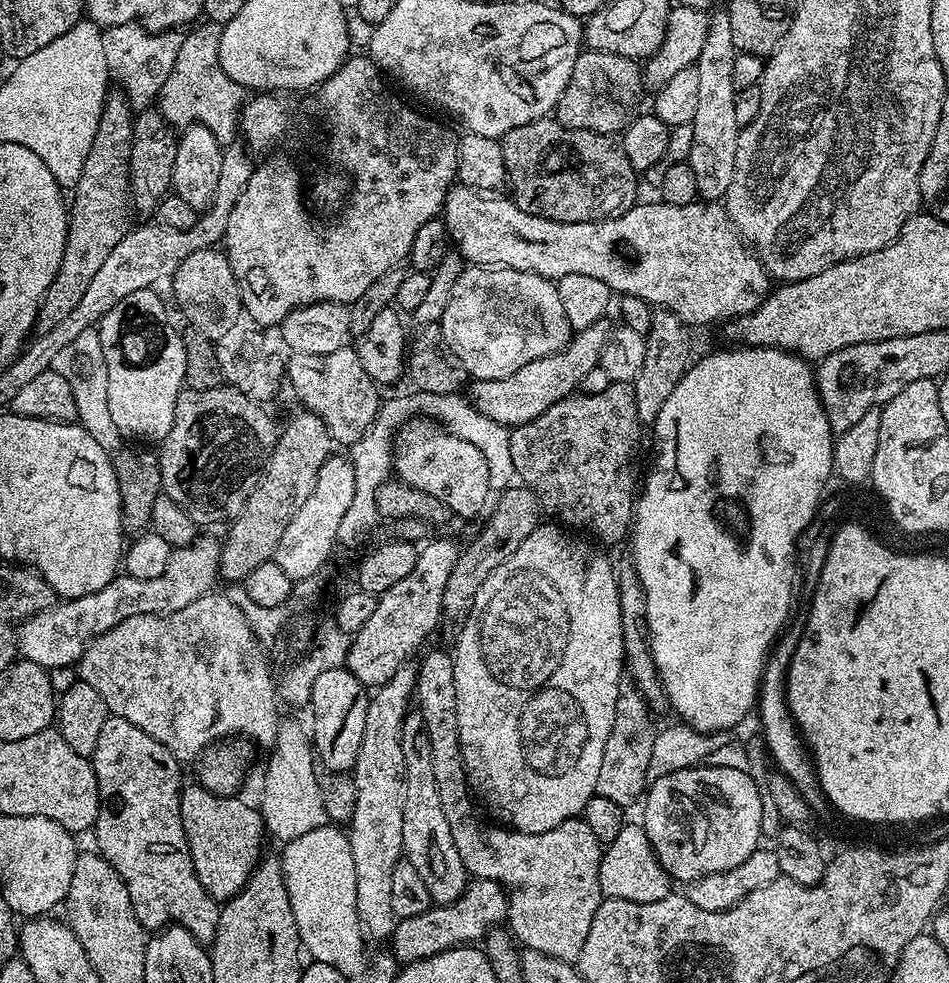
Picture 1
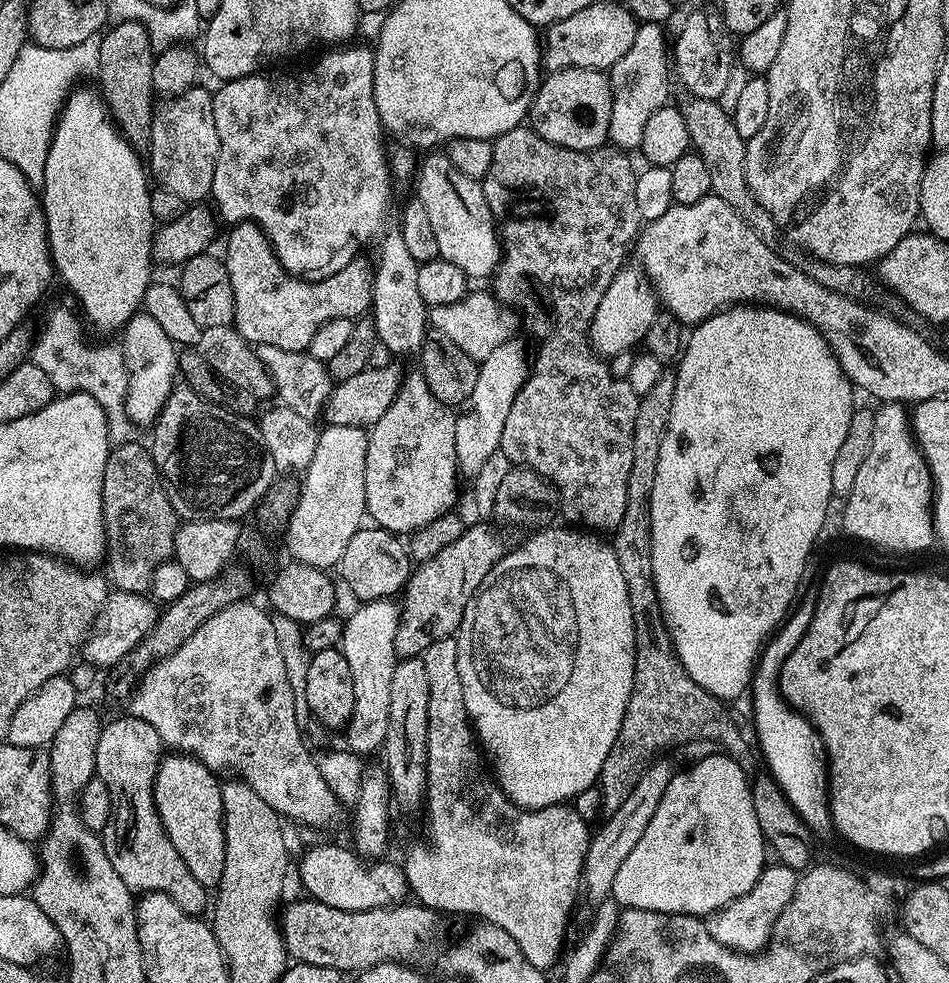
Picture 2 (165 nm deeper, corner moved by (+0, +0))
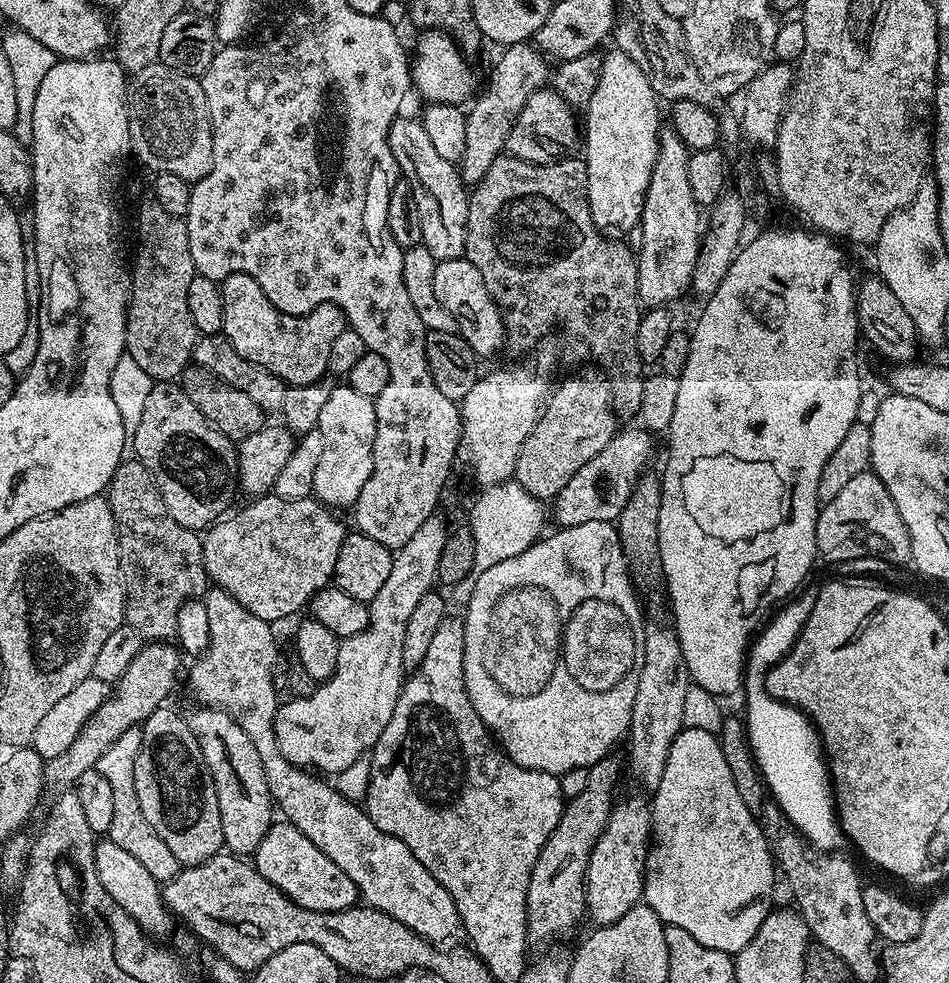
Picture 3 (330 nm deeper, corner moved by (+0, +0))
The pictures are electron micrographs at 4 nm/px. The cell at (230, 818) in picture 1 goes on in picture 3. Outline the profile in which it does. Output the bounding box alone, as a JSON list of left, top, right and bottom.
[134,706,224,865]

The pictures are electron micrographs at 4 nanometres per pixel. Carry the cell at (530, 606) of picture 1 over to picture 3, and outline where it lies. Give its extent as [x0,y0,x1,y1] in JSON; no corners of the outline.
[463,521,644,777]

